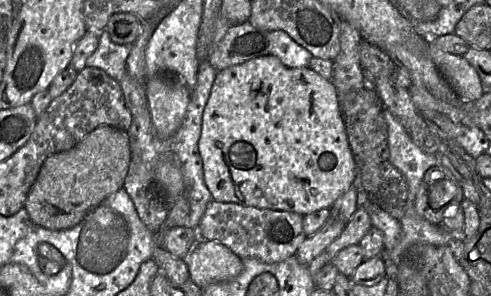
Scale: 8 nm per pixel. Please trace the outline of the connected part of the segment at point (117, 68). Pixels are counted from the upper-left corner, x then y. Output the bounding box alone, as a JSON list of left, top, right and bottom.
[86,30,133,82]

